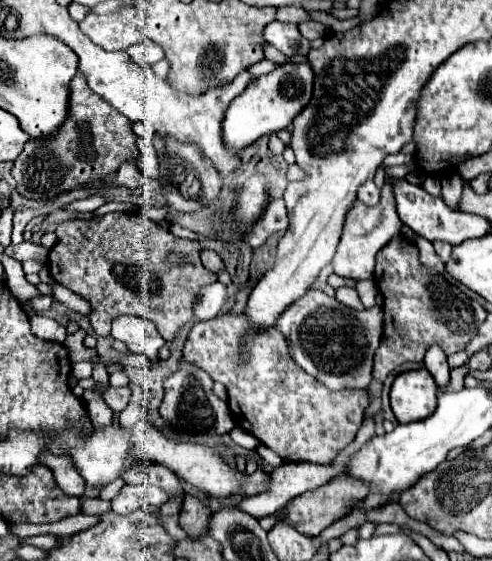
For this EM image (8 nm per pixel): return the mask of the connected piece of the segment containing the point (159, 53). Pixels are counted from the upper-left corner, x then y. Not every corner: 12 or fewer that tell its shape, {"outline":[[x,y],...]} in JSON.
{"outline":[[142,41],[126,51],[138,65],[154,65],[164,51],[154,41]]}

